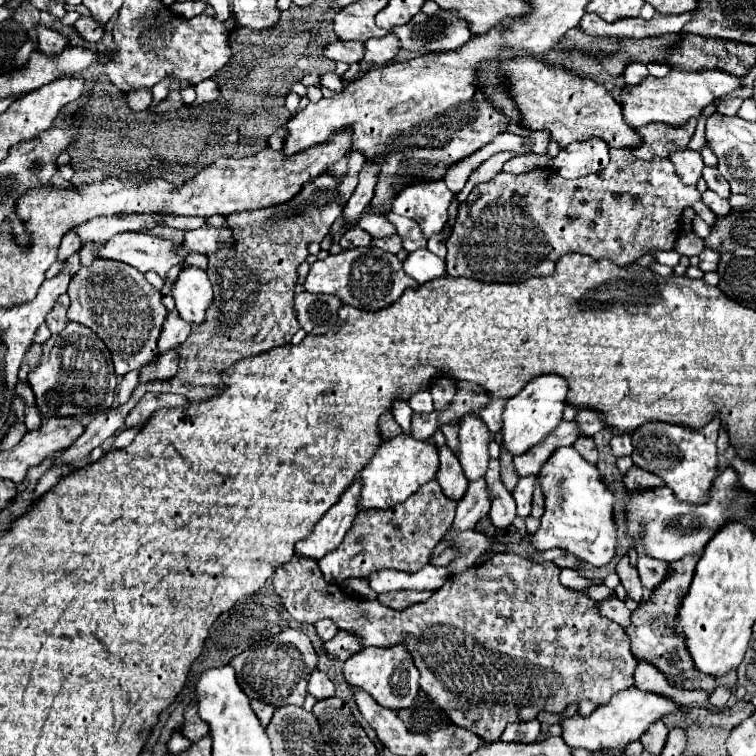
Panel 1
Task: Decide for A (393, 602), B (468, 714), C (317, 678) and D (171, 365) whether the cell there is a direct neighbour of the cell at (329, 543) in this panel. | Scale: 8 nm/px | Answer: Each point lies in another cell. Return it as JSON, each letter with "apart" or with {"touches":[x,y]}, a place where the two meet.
{"A":"apart","B":{"touches":[306,557]},"C":"apart","D":"apart"}

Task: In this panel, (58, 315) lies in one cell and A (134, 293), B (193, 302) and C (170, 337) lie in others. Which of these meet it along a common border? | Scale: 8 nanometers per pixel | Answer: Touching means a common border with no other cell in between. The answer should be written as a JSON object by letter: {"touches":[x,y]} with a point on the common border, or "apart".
{"A":{"touches":[69,306]},"B":"apart","C":"apart"}

